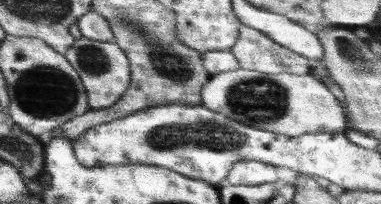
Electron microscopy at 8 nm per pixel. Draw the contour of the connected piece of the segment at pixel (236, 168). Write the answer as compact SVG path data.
M242 160L234 163L226 178L230 185L257 186L274 183L279 179L279 168L258 160Z

